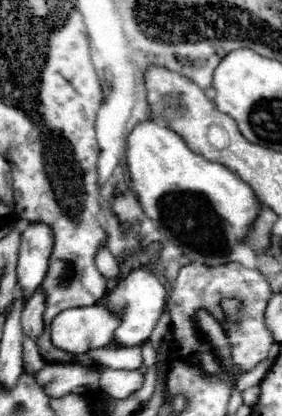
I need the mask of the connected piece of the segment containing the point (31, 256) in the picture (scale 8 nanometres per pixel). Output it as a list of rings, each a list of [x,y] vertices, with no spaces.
[[[31,222],[23,234],[21,234],[21,250],[19,250],[19,266],[17,266],[17,278],[23,292],[27,292],[25,298],[35,292],[35,288],[41,286],[49,256],[53,250],[53,232],[43,222]]]

